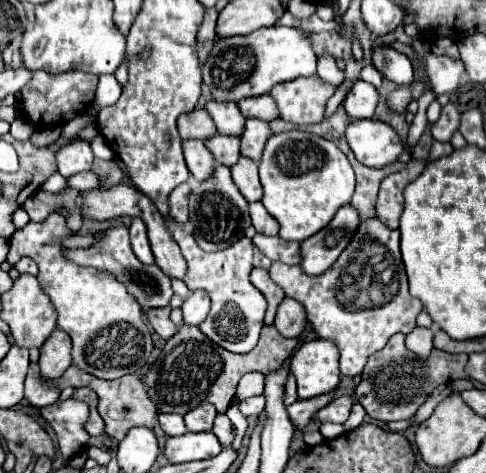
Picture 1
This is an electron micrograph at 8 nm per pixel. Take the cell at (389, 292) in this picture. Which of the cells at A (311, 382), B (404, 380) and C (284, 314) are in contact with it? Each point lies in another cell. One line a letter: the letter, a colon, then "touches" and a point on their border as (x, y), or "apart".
A: touches (338, 351)
B: touches (381, 349)
C: touches (301, 304)

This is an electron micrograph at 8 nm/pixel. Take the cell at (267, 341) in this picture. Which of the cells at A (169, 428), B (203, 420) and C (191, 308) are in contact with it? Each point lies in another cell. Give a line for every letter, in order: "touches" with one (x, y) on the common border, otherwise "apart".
A: touches (171, 412)
B: touches (200, 405)
C: touches (190, 325)

